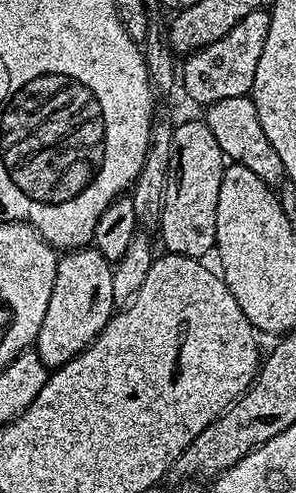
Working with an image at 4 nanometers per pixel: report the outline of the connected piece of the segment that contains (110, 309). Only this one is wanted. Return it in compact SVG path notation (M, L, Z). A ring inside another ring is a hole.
M94 248L64 253L57 264L57 280L53 280L53 296L41 332L37 332L33 347L40 360L49 368L64 366L73 360L109 324L117 307L113 300L113 266Z

